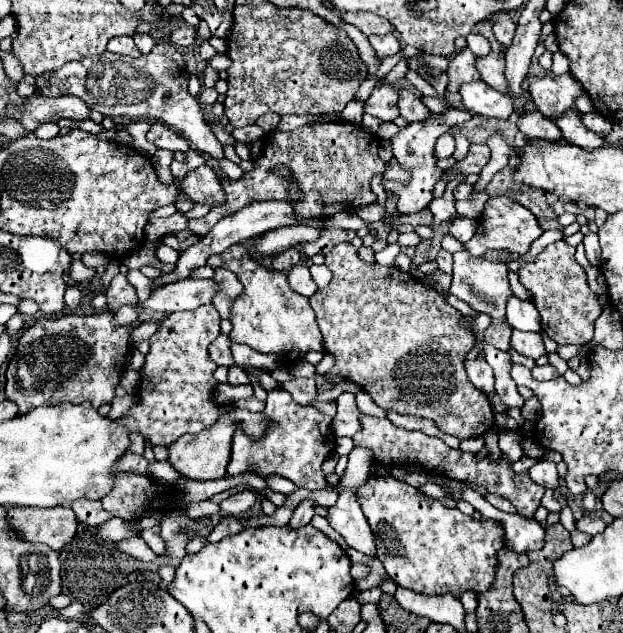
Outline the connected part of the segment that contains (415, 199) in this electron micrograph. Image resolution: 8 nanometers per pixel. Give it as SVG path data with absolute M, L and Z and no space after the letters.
M448 106L446 112L442 114L430 114L424 122L410 122L406 126L400 128L400 132L390 140L392 142L392 152L396 156L396 160L412 172L412 180L408 186L404 184L398 184L398 182L382 182L384 190L386 192L392 192L398 196L398 210L402 214L412 214L412 212L418 212L422 208L426 208L432 200L432 188L434 184L442 178L442 170L436 166L436 156L434 156L434 144L438 140L438 136L446 134L452 126L456 124L462 124L466 120L470 120L472 114L464 108L454 108L454 106Z

